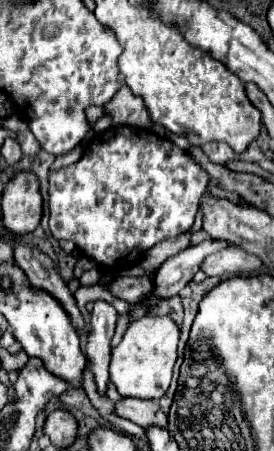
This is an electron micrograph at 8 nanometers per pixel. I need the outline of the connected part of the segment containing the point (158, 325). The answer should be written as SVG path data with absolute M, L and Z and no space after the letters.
M148 314L144 320L130 324L122 342L112 350L110 378L122 396L158 400L166 394L172 378L178 348L178 326L170 316Z

